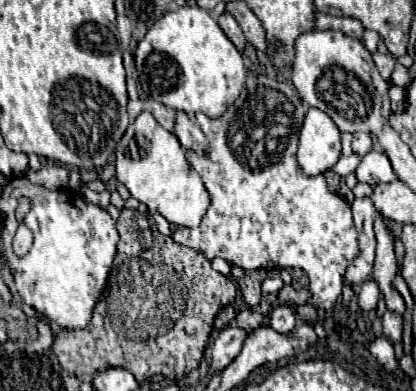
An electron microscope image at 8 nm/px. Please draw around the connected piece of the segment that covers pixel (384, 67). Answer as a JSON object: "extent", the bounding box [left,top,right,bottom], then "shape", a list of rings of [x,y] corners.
{"extent":[371,53,395,81],"shape":[[[373,53],[371,59],[373,59],[373,63],[377,65],[381,77],[383,77],[385,81],[389,81],[389,77],[391,77],[391,73],[393,73],[393,67],[395,67],[395,59],[393,59],[391,55],[383,55],[383,53]]]}

